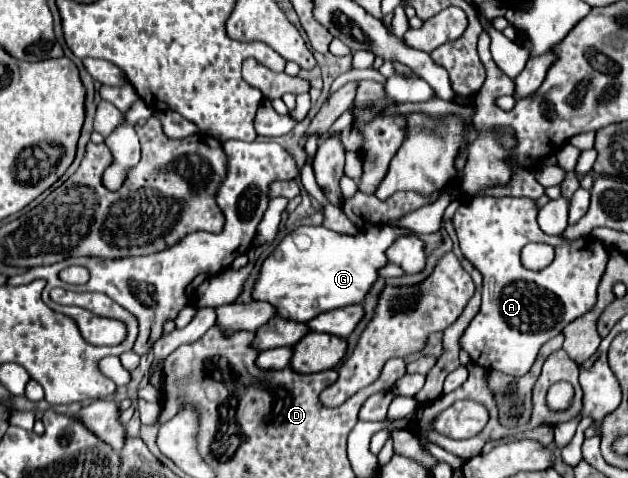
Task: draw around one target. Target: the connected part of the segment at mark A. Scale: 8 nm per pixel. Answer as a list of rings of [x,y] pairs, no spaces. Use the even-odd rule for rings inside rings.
[[[472,198],[472,200],[464,200],[452,218],[452,226],[458,234],[458,242],[460,242],[460,250],[464,258],[470,260],[472,266],[484,278],[482,306],[462,336],[462,348],[470,354],[474,364],[488,368],[488,370],[500,370],[512,376],[522,376],[530,372],[532,364],[538,358],[538,350],[550,338],[558,336],[568,322],[586,314],[594,306],[596,288],[598,288],[598,282],[604,274],[606,260],[608,260],[608,252],[604,244],[596,240],[594,236],[584,236],[574,242],[568,242],[562,236],[548,236],[538,228],[536,214],[538,210],[534,206],[534,200],[528,200],[528,198],[526,200],[524,198]],[[528,242],[552,244],[556,248],[554,262],[540,272],[526,270],[520,264],[520,250]],[[492,278],[496,280],[494,294],[490,294],[488,290]]]

